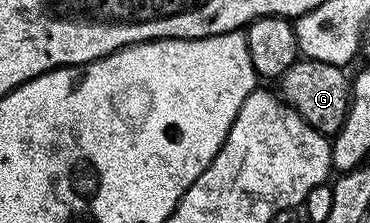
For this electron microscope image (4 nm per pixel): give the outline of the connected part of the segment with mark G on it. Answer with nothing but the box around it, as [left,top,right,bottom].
[278,58,351,138]

